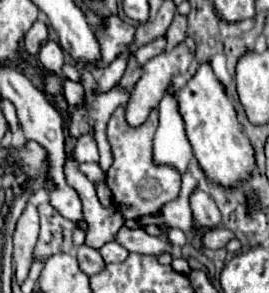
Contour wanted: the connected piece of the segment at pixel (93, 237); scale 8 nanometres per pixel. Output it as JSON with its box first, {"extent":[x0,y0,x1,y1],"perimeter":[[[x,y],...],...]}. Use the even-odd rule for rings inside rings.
{"extent":[65,135,125,248],"perimeter":[[[70,135],[65,140],[65,176],[67,182],[77,190],[83,202],[83,220],[87,220],[87,238],[85,244],[91,248],[101,248],[103,244],[115,240],[115,232],[125,226],[125,218],[115,206],[103,208],[97,200],[95,186],[79,172],[78,161],[73,157],[77,138]]]}

